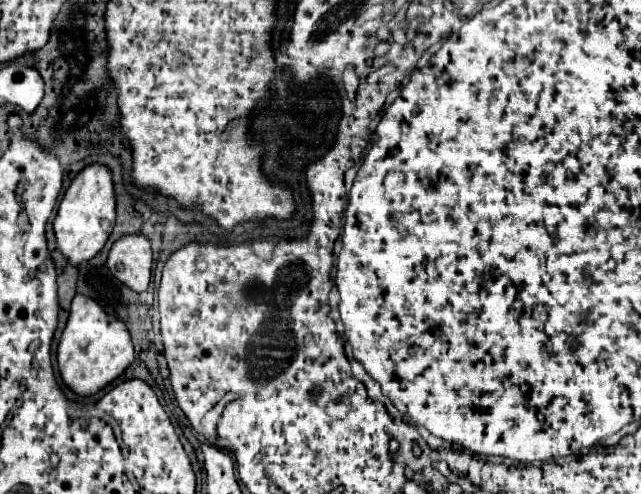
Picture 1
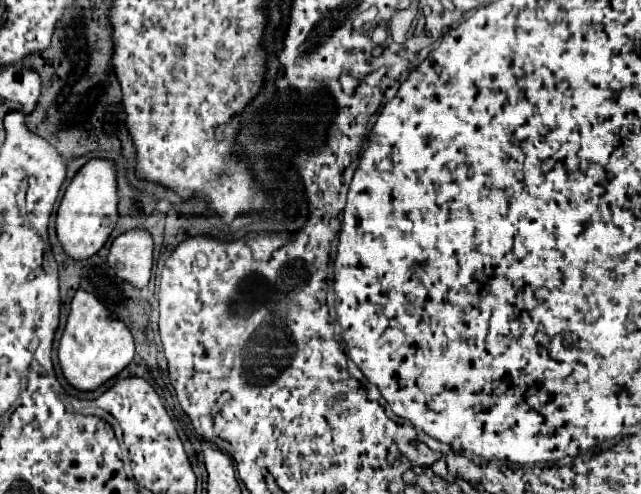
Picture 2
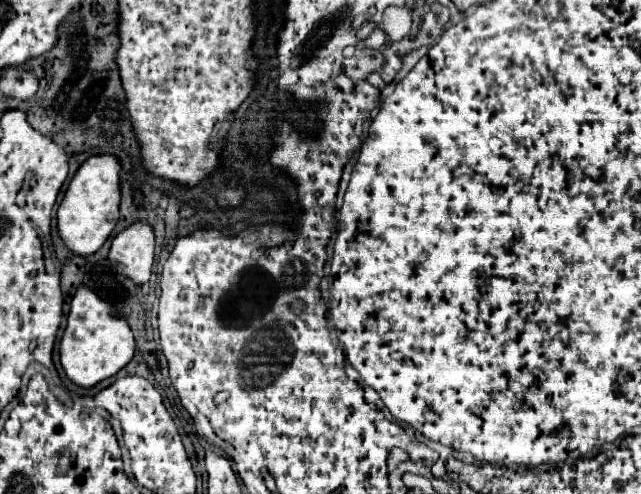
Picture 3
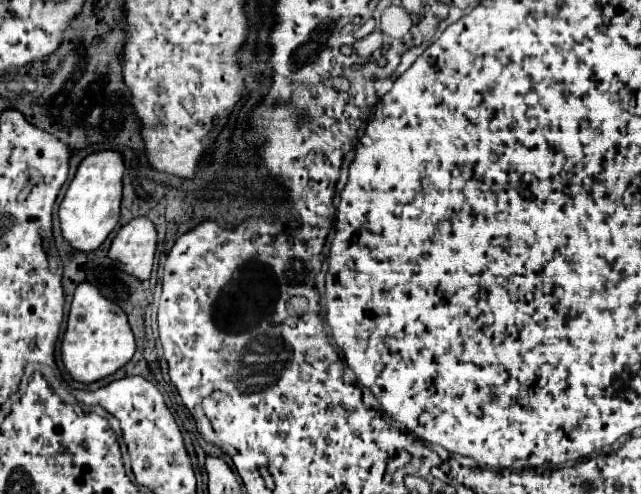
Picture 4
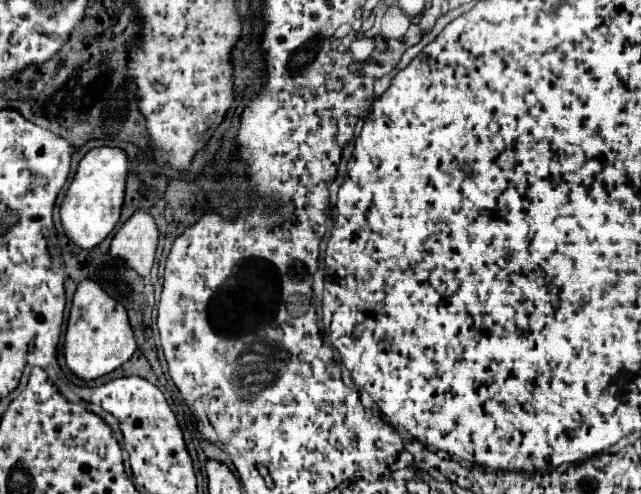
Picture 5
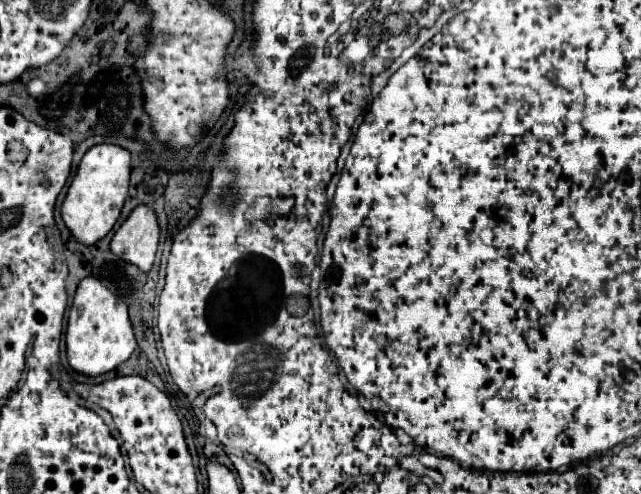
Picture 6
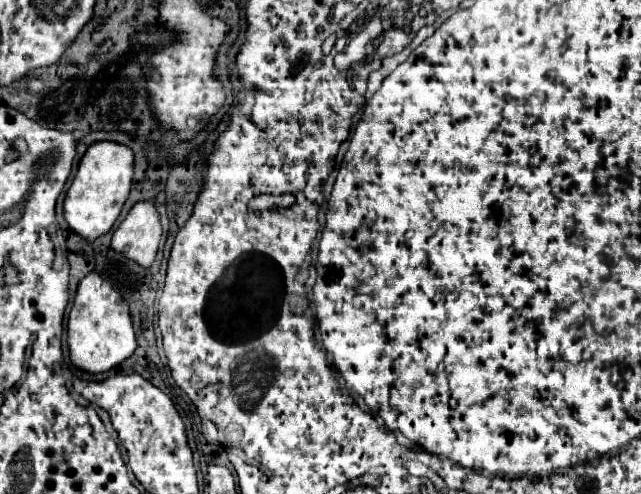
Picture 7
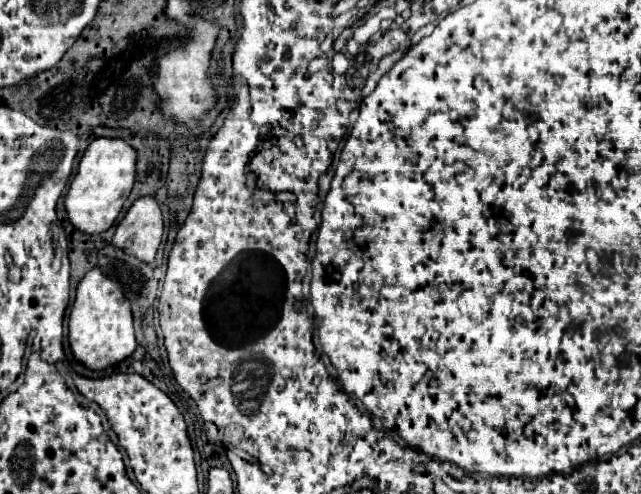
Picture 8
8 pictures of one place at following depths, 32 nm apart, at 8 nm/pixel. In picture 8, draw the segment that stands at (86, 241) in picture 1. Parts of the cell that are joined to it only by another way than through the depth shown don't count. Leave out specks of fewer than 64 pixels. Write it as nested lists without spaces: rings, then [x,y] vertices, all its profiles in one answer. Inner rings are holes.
[[[116,138],[92,140],[80,160],[78,174],[74,176],[64,200],[68,222],[88,236],[106,232],[116,222],[124,206],[124,200],[132,190],[134,176],[136,176],[136,150],[130,144]]]

